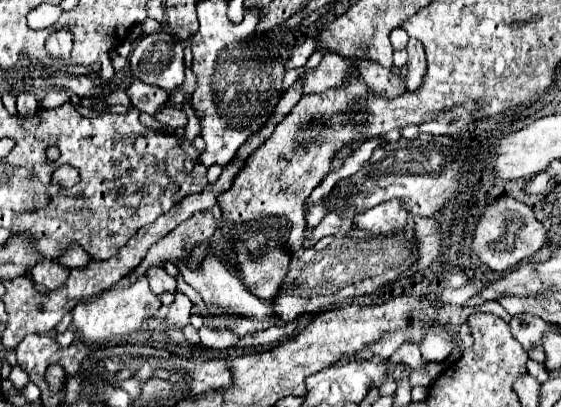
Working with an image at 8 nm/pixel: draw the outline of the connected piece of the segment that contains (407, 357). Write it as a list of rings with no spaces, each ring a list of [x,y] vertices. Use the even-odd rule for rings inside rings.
[[[405,342],[393,356],[389,356],[387,360],[391,366],[403,362],[403,364],[409,364],[411,368],[423,368],[427,362],[423,360],[421,352],[419,352],[419,344],[413,344],[413,342]]]

